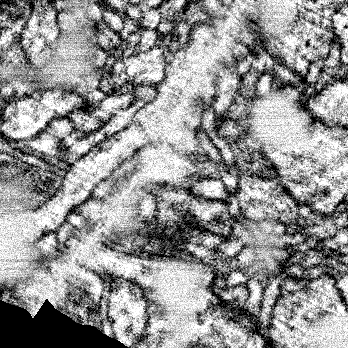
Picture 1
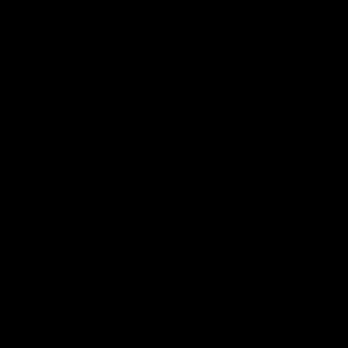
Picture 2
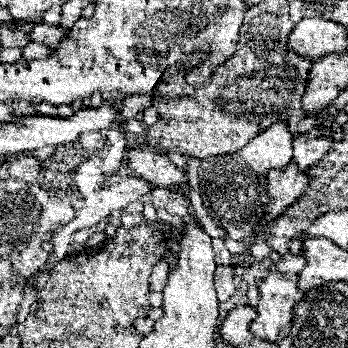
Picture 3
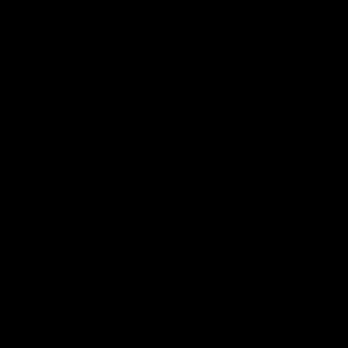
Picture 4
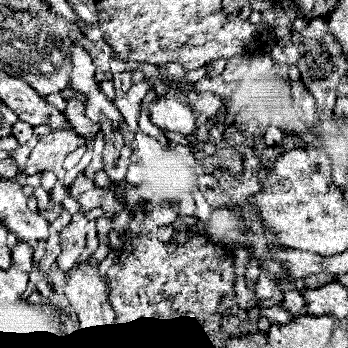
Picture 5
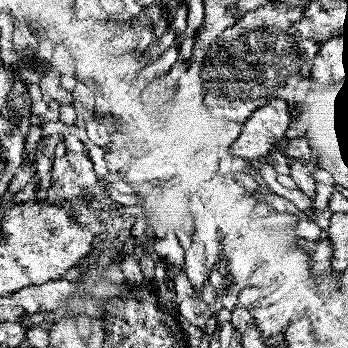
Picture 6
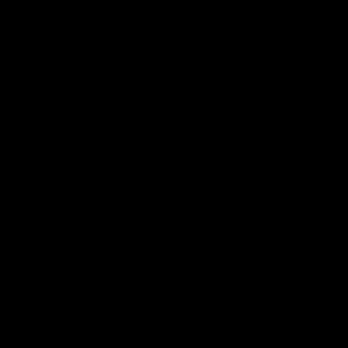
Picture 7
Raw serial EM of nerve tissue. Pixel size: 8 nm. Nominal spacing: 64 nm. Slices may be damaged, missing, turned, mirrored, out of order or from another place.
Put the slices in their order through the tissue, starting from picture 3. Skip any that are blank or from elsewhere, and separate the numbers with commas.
3, 5, 6, 1

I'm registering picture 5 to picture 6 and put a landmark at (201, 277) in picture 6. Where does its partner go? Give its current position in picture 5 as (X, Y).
(108, 178)

